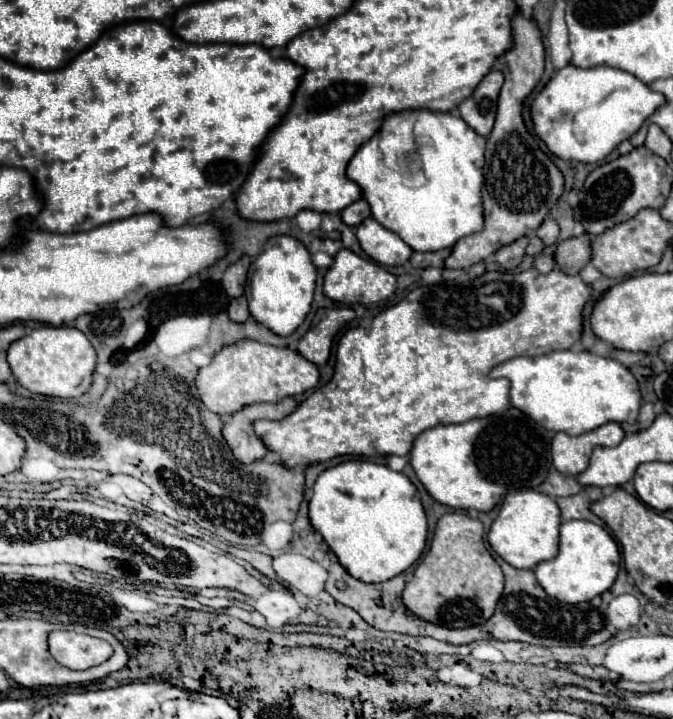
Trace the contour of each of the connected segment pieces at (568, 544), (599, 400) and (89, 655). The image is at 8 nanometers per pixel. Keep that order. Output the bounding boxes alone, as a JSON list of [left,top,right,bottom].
[[534,521,620,603],[490,351,642,435],[48,631,114,671]]

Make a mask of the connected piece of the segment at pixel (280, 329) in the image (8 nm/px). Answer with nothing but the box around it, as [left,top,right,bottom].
[246,235,316,337]

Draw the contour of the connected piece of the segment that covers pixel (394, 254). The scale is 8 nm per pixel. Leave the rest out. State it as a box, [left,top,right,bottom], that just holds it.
[356,217,414,267]

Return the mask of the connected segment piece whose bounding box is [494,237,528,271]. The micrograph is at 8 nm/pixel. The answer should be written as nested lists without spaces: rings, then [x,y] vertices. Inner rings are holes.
[[[520,237],[518,241],[514,241],[514,243],[498,249],[498,251],[494,253],[494,259],[498,261],[500,267],[504,267],[504,269],[508,269],[508,271],[510,271],[510,269],[516,269],[516,267],[522,263],[522,259],[524,259],[526,245],[528,245],[528,237]]]

